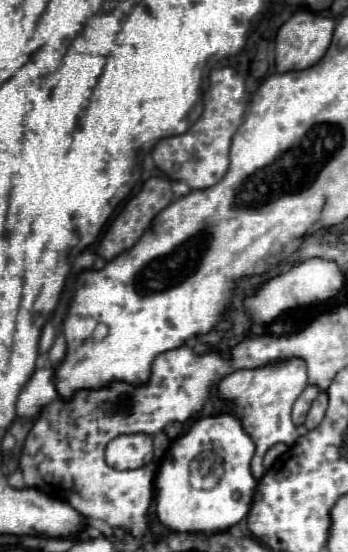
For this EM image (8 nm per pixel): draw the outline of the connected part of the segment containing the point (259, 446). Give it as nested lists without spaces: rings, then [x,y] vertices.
[[[299,358],[291,360],[279,360],[273,364],[263,366],[261,370],[237,370],[227,374],[219,386],[217,386],[217,396],[225,402],[231,402],[233,414],[239,416],[243,414],[243,430],[255,440],[255,456],[251,462],[253,476],[259,480],[263,476],[263,456],[273,444],[287,444],[293,446],[295,440],[299,438],[295,424],[291,422],[291,406],[297,400],[297,396],[305,390],[307,386],[307,368],[305,362]]]

